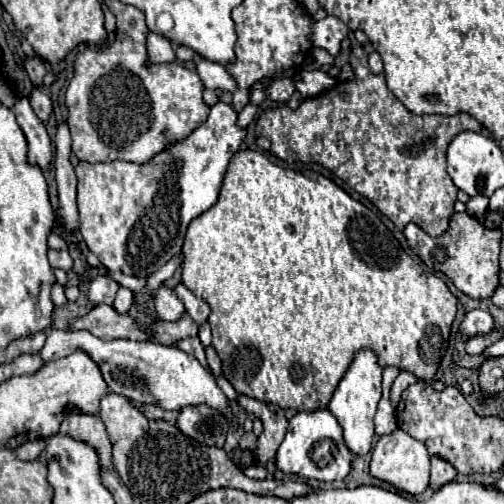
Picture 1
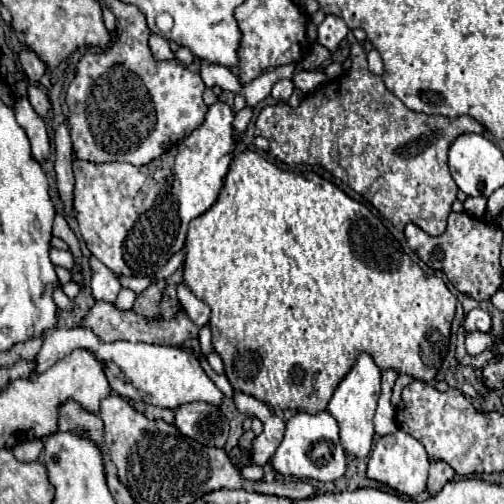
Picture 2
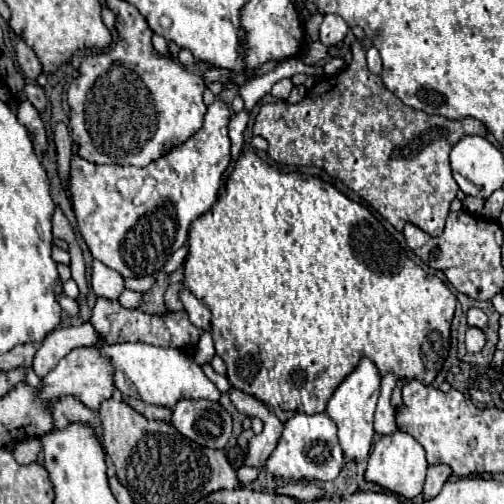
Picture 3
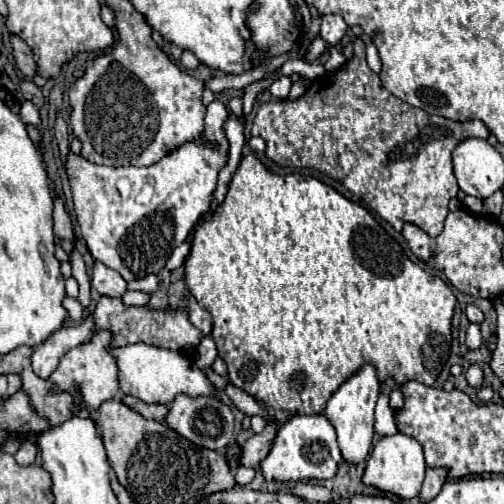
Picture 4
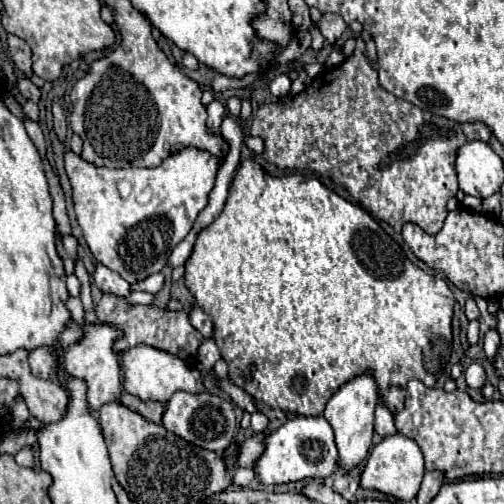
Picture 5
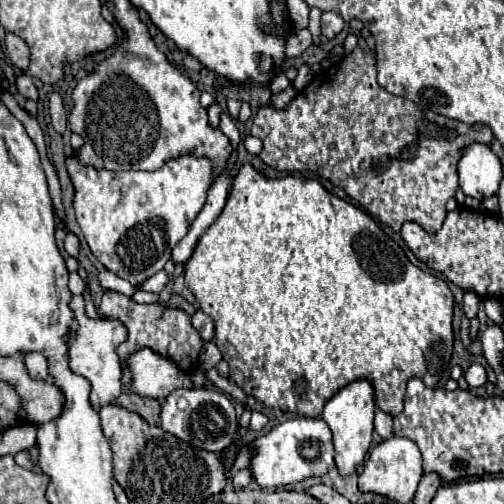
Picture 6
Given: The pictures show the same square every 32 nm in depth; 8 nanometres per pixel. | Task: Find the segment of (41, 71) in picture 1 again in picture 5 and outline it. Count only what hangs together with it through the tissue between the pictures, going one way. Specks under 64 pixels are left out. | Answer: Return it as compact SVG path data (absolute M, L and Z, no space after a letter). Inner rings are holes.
M8 36L8 46L10 46L10 56L12 56L14 64L18 66L18 70L22 70L26 78L30 78L32 76L32 50L30 50L30 46L18 36Z

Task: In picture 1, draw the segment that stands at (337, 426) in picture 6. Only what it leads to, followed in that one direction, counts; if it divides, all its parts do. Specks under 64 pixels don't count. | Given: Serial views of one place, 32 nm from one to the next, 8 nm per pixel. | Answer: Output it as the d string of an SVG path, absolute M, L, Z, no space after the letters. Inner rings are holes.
M360 350L356 352L350 368L346 370L344 378L340 380L330 404L328 404L328 410L336 416L338 424L342 426L344 430L344 442L346 446L362 456L370 450L372 446L372 438L374 438L374 414L376 414L376 406L380 402L380 396L382 396L382 366L378 364L378 356L372 352L372 350Z

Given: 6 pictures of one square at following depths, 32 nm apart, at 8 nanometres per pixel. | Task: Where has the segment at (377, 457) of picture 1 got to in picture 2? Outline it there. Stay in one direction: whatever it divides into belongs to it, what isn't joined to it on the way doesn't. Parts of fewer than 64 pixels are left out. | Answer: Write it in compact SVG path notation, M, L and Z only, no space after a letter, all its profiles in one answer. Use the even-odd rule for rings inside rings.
M396 430L394 434L378 438L378 442L370 454L370 460L368 460L368 478L374 478L374 480L394 488L396 492L416 498L418 494L422 494L426 490L428 466L430 466L430 460L428 460L426 448L416 438L408 436L404 430Z

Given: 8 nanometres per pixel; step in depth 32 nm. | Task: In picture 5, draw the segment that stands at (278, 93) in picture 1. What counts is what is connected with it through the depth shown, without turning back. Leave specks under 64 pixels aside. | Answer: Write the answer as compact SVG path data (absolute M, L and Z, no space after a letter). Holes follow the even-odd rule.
M280 74L276 76L272 82L270 82L270 92L276 94L276 98L282 98L290 92L290 78L286 74Z

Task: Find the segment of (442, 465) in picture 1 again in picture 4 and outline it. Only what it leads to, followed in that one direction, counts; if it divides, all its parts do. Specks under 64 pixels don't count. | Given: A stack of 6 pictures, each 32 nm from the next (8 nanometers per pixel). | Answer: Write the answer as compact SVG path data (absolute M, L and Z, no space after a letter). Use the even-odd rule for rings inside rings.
M428 468L424 484L422 484L420 500L428 502L428 500L436 498L440 488L442 488L442 484L446 482L446 478L448 478L448 468Z

